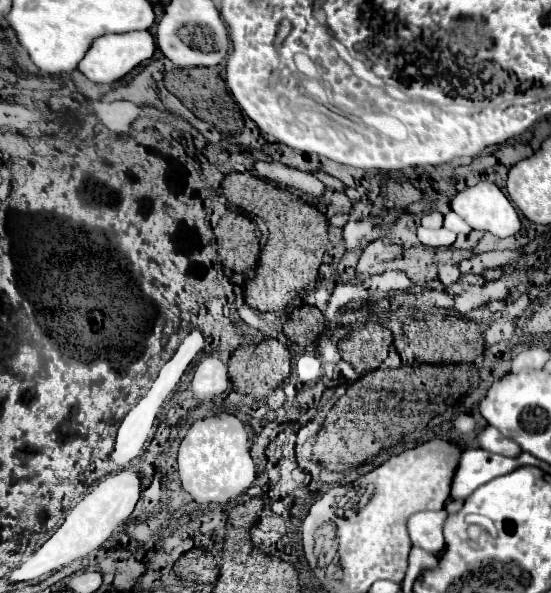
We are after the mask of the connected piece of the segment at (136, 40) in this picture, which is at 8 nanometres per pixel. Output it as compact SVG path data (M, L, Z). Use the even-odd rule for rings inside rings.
M150 31L102 35L92 41L92 47L88 47L84 59L78 63L78 71L84 73L94 83L114 83L114 81L122 79L126 73L130 73L132 67L150 59L154 49L156 49L156 43L154 43L154 37L150 35Z

